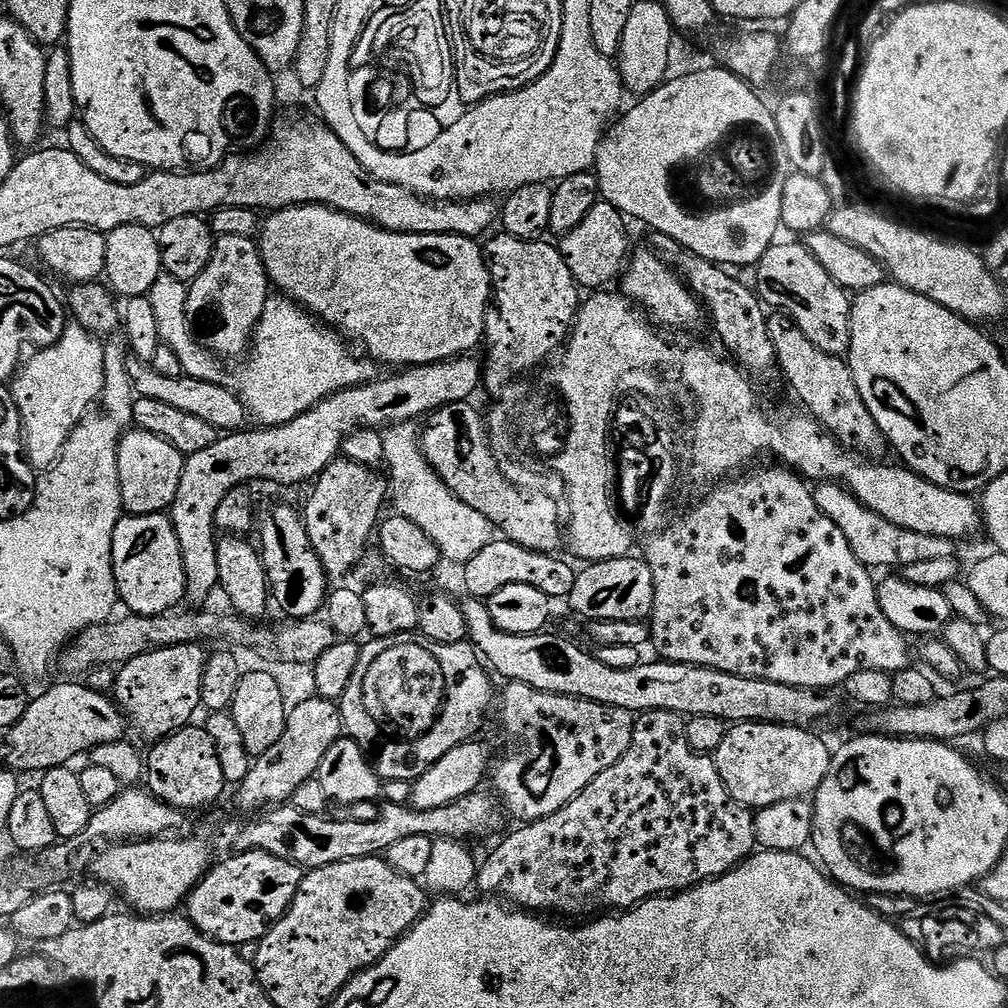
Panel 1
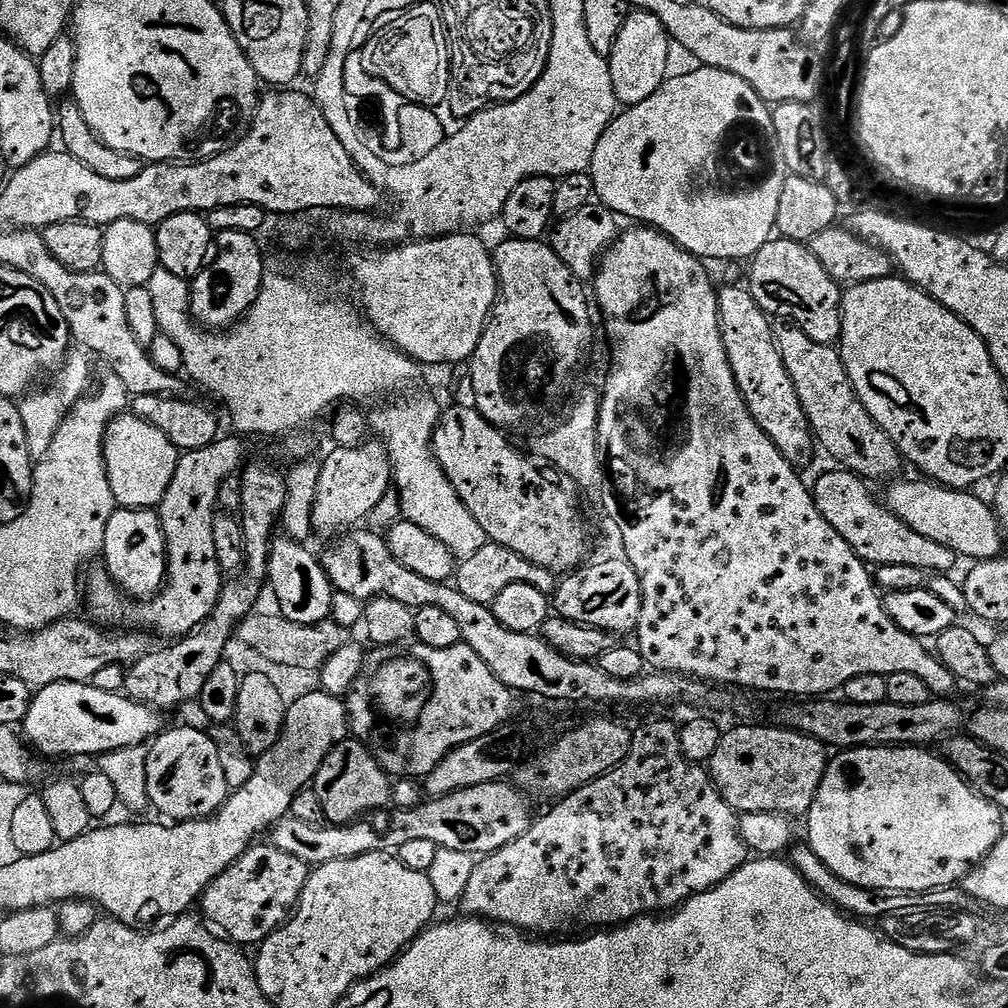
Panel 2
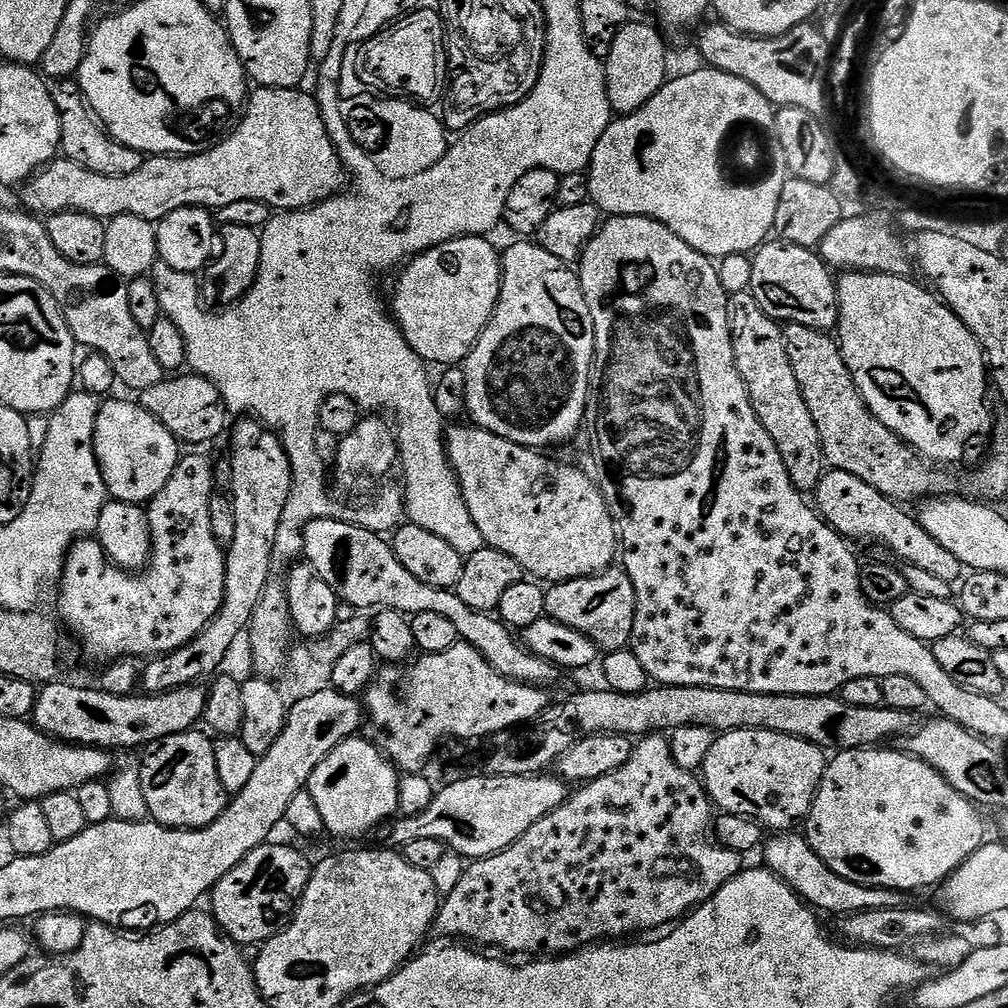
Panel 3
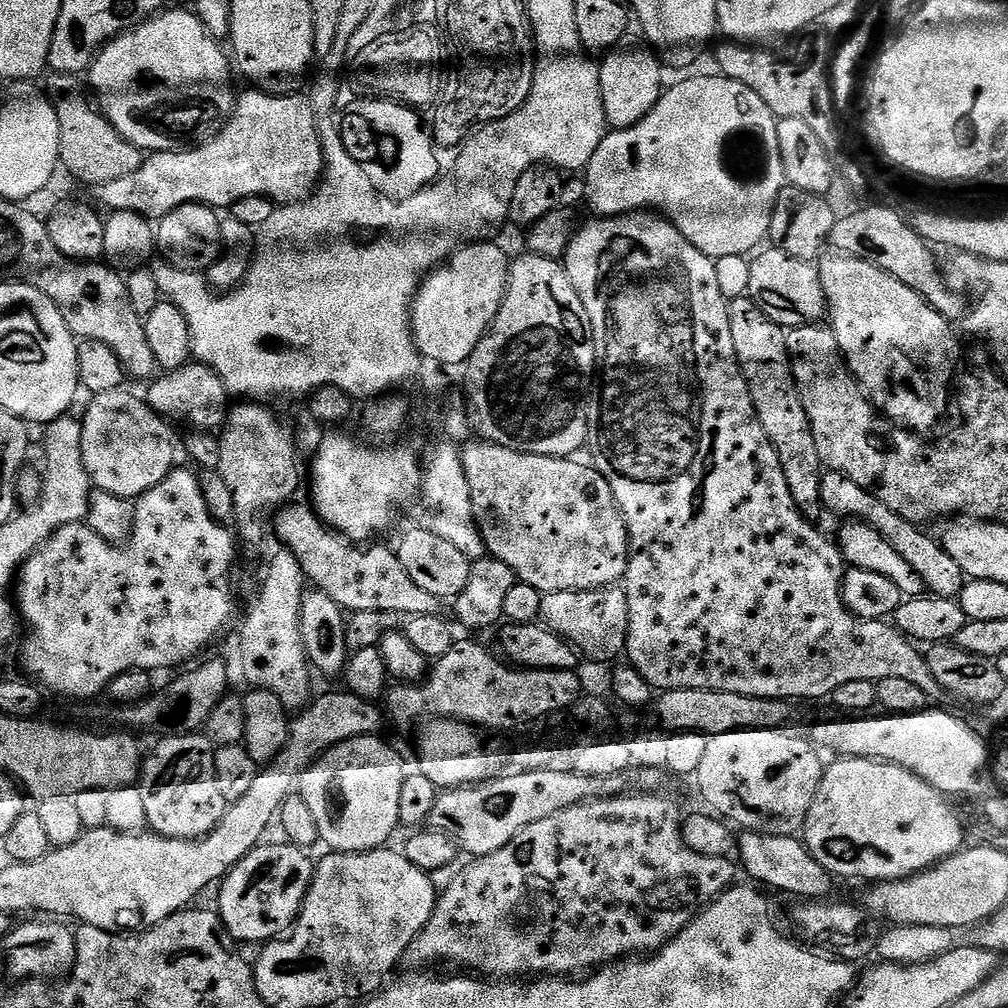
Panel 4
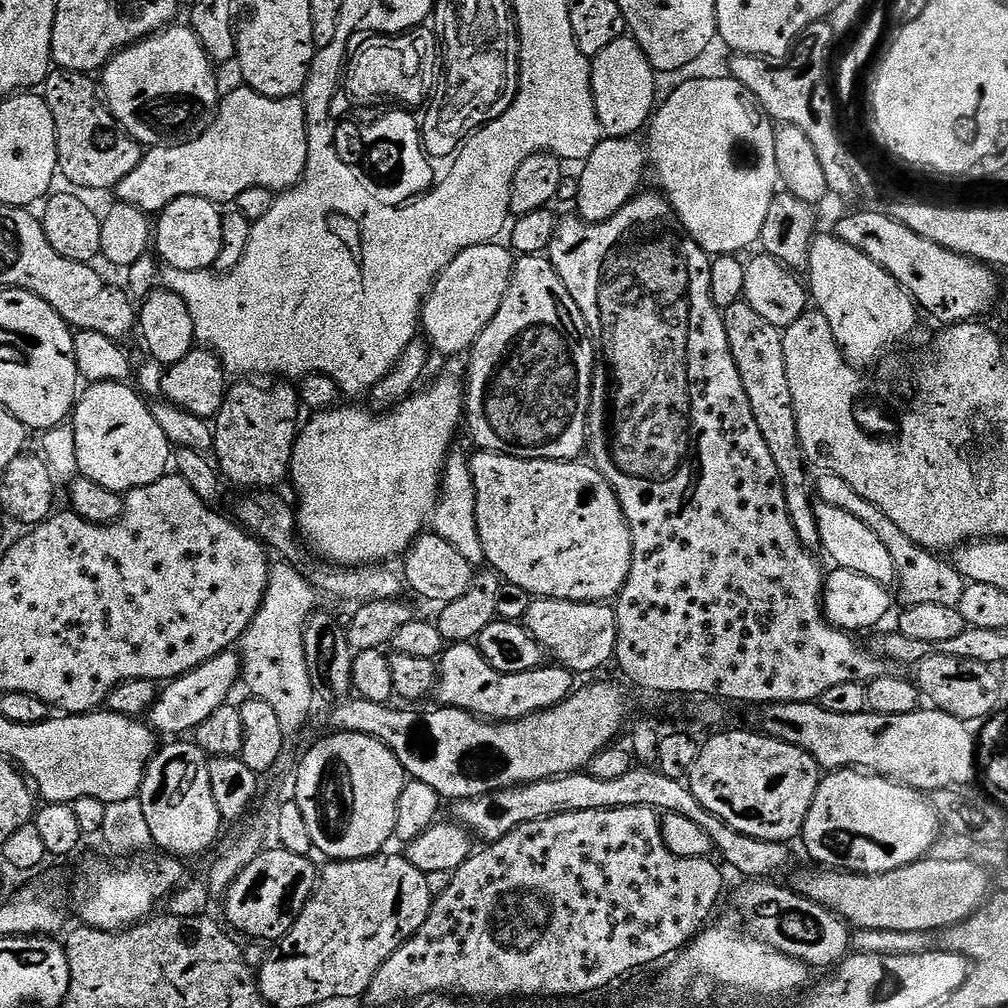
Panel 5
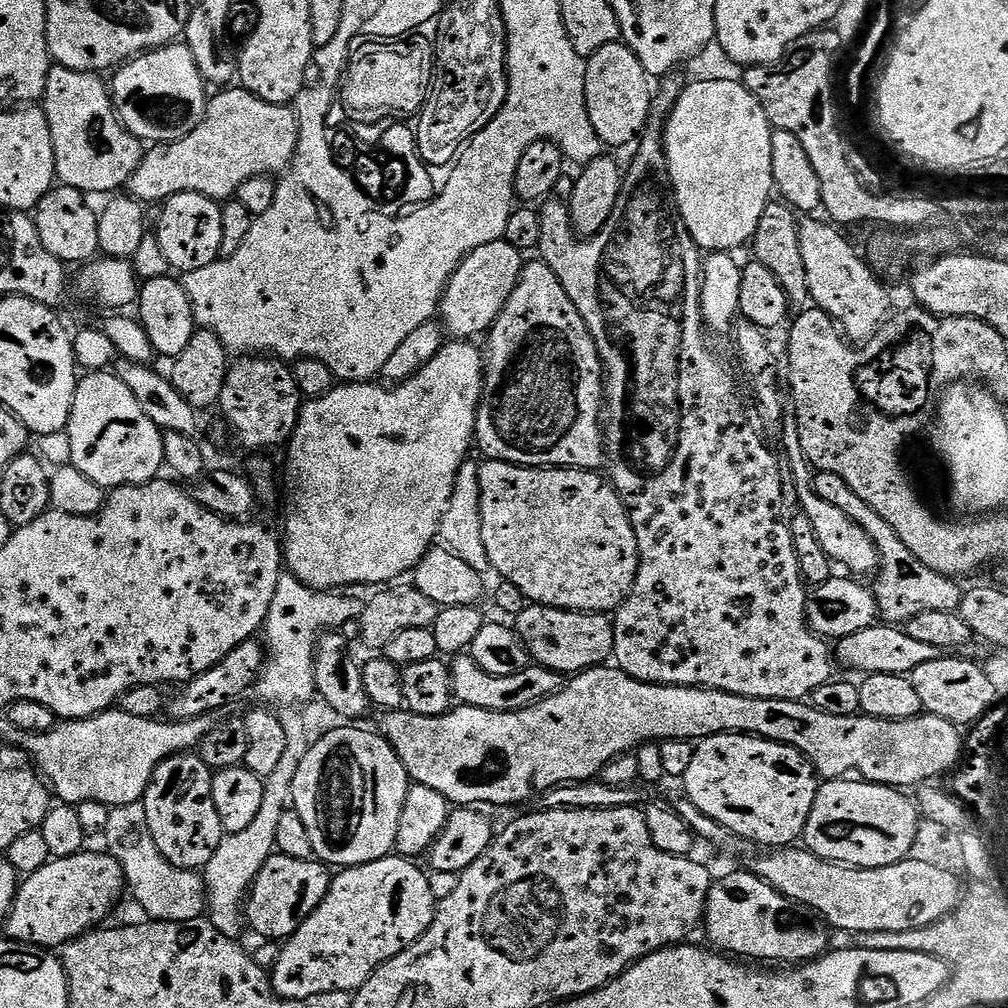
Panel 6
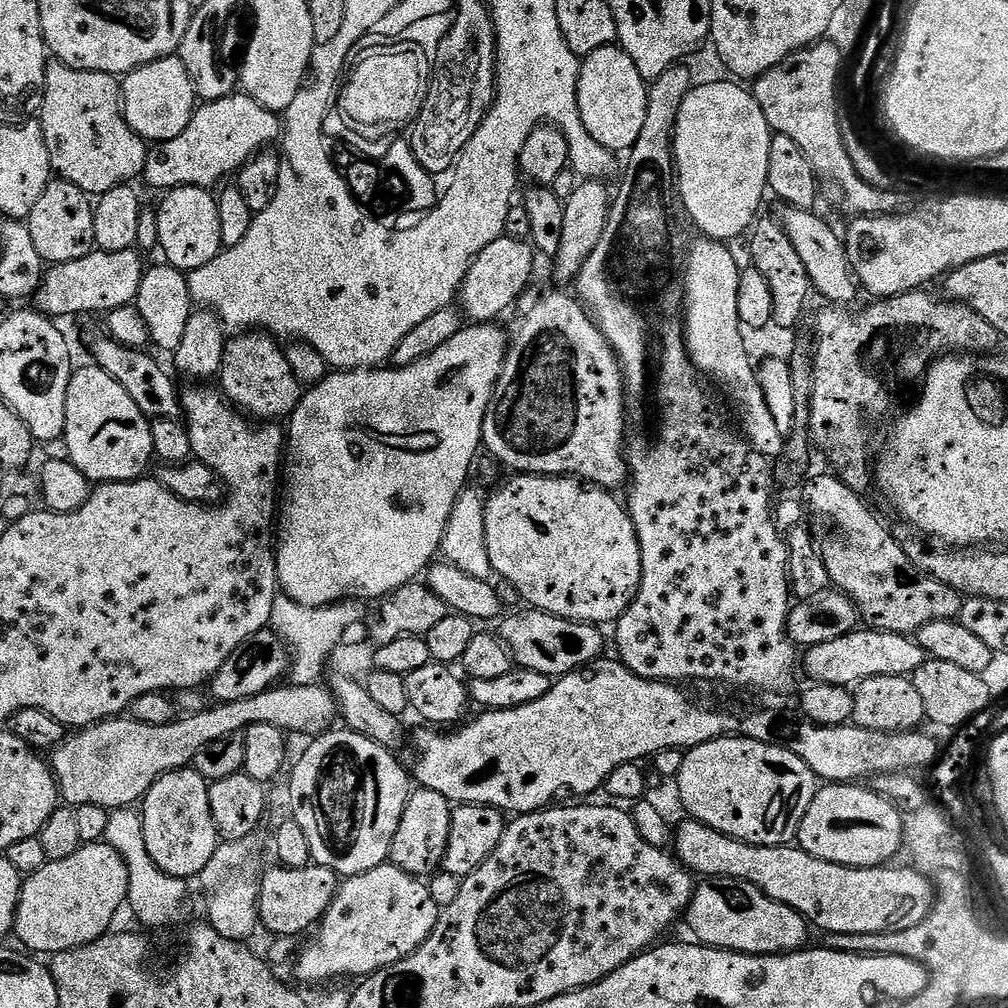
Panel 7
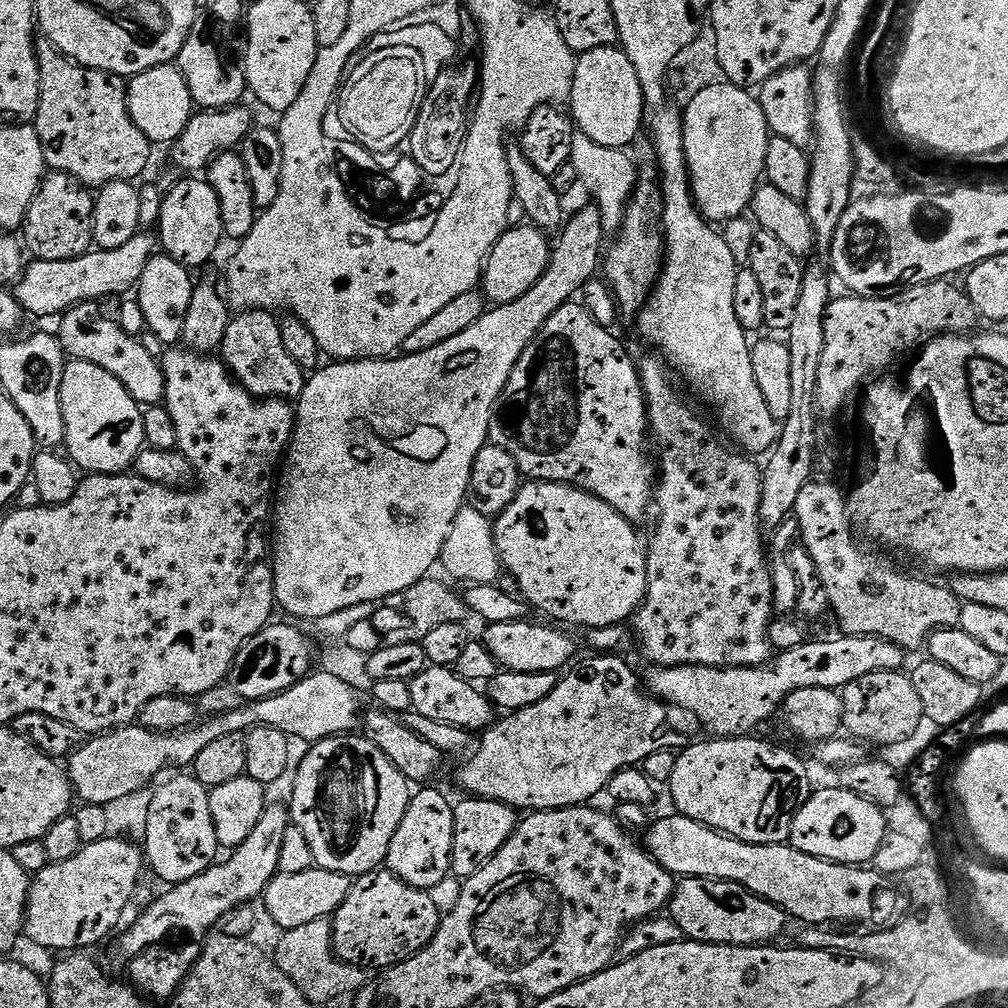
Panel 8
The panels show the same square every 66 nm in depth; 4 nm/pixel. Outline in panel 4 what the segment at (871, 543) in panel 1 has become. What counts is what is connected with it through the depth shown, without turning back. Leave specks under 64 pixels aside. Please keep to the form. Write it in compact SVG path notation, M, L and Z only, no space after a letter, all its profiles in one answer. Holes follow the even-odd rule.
M825 471L820 477L820 502L825 509L829 508L840 516L853 516L856 519L853 521L869 524L880 531L882 538L886 538L886 542L890 542L890 546L894 546L894 550L898 550L898 554L902 554L902 558L906 558L906 562L910 562L910 566L918 572L918 578L922 578L925 589L931 595L959 597L966 577L962 566L958 566L958 562L954 562L954 558L946 554L943 543L937 537L935 540L934 537L927 536L921 527L894 514L894 510L890 510L872 492L866 491L856 482L850 482L850 478L846 478L840 472Z

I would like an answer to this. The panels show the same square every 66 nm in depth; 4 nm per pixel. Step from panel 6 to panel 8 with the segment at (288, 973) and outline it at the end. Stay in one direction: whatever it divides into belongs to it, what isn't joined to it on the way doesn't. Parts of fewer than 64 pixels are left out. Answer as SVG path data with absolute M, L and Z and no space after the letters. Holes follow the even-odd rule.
M377 870L367 872L353 883L346 902L336 911L332 921L332 942L337 956L354 967L367 970L383 970L393 968L404 960L409 960L417 952L421 952L434 938L442 919L442 908L436 905L431 891L415 888L399 880L393 872Z

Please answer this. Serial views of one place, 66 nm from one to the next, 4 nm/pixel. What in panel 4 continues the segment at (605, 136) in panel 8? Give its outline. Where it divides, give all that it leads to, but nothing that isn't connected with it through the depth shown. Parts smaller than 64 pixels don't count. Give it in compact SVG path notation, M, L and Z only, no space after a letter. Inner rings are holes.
M624 47L613 48L599 61L602 110L613 129L632 128L659 102L662 95L657 53L647 47Z

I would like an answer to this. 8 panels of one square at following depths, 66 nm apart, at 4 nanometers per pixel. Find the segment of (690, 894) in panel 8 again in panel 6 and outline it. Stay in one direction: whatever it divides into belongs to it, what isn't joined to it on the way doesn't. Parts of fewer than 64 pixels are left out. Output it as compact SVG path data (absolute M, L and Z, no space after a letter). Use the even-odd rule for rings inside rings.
M750 870L732 872L725 880L717 879L713 883L702 928L708 931L709 938L717 944L713 945L721 953L752 962L785 960L785 965L796 966L801 962L817 960L830 948L830 928L819 912L786 898Z

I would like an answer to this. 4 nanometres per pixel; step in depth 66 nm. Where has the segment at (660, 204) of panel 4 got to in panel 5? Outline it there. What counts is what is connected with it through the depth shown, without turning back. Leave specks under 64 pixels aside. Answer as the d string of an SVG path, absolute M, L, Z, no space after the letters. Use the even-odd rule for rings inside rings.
M728 74L688 80L678 85L665 100L663 97L647 125L647 132L648 160L656 171L659 191L671 204L679 227L695 240L697 246L719 258L740 254L743 248L755 245L762 234L762 225L766 223L770 202L778 191L780 175L774 158L776 128L746 86ZM604 138L594 150L594 154L588 156L586 163L581 167L585 168L578 172L580 185L574 203L580 219L588 224L606 222L637 195L641 187L640 179L644 176L644 160L636 156L636 142L632 138ZM736 144L740 144L740 148L752 148L752 152L748 152L748 168L740 164L740 156L728 156L728 148L736 152Z

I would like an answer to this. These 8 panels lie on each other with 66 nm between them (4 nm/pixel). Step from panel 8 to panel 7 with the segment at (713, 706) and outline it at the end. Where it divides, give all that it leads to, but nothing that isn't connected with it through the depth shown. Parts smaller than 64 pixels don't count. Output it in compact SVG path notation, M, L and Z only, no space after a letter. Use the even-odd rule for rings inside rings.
M865 627L842 638L834 638L834 642L822 642L807 649L803 653L802 664L808 667L809 681L855 686L861 680L875 676L911 677L913 672L923 666L925 659L922 646L911 635L903 632L877 632L874 628Z

